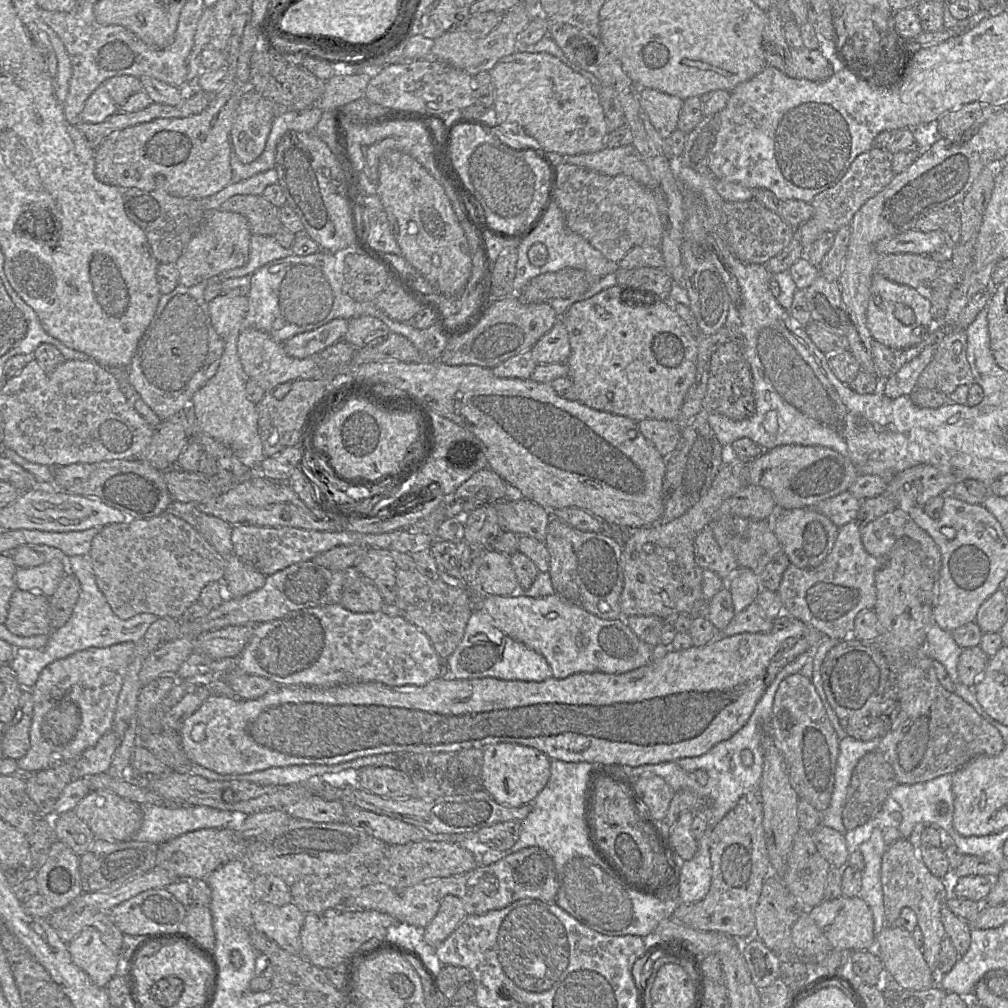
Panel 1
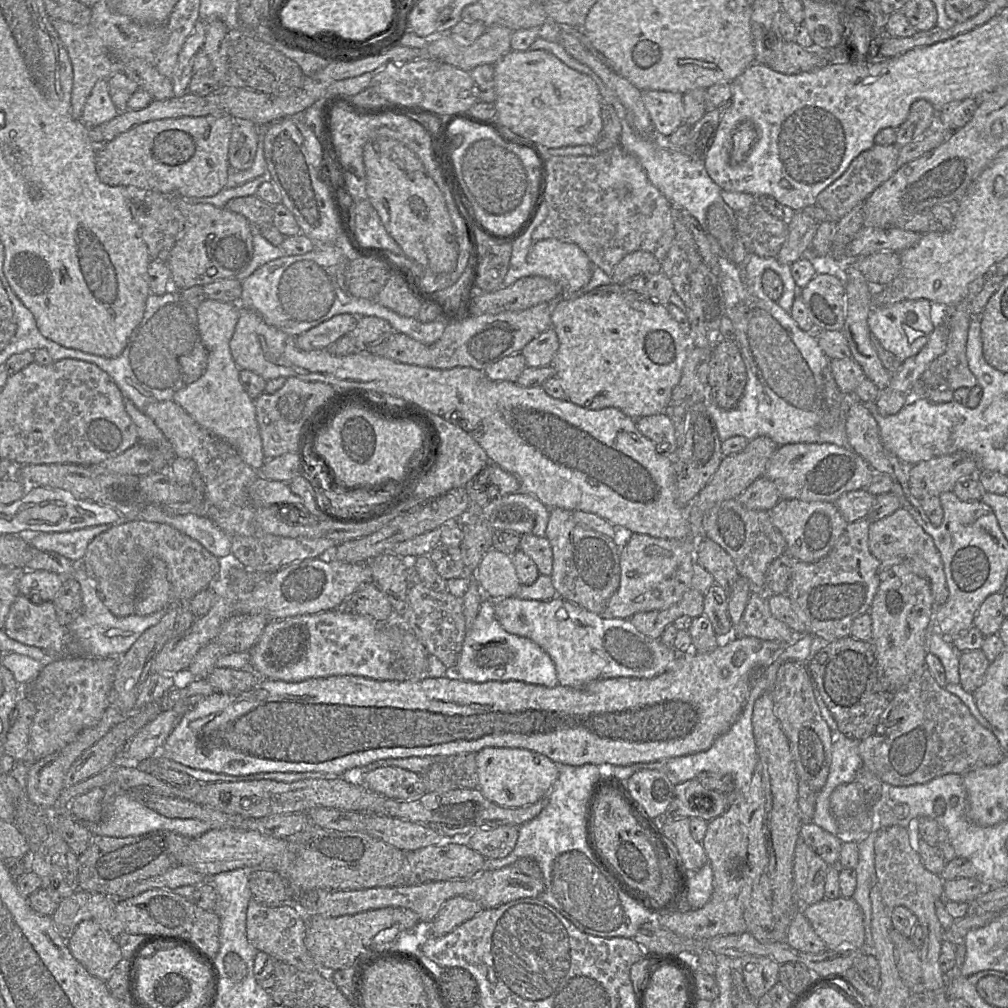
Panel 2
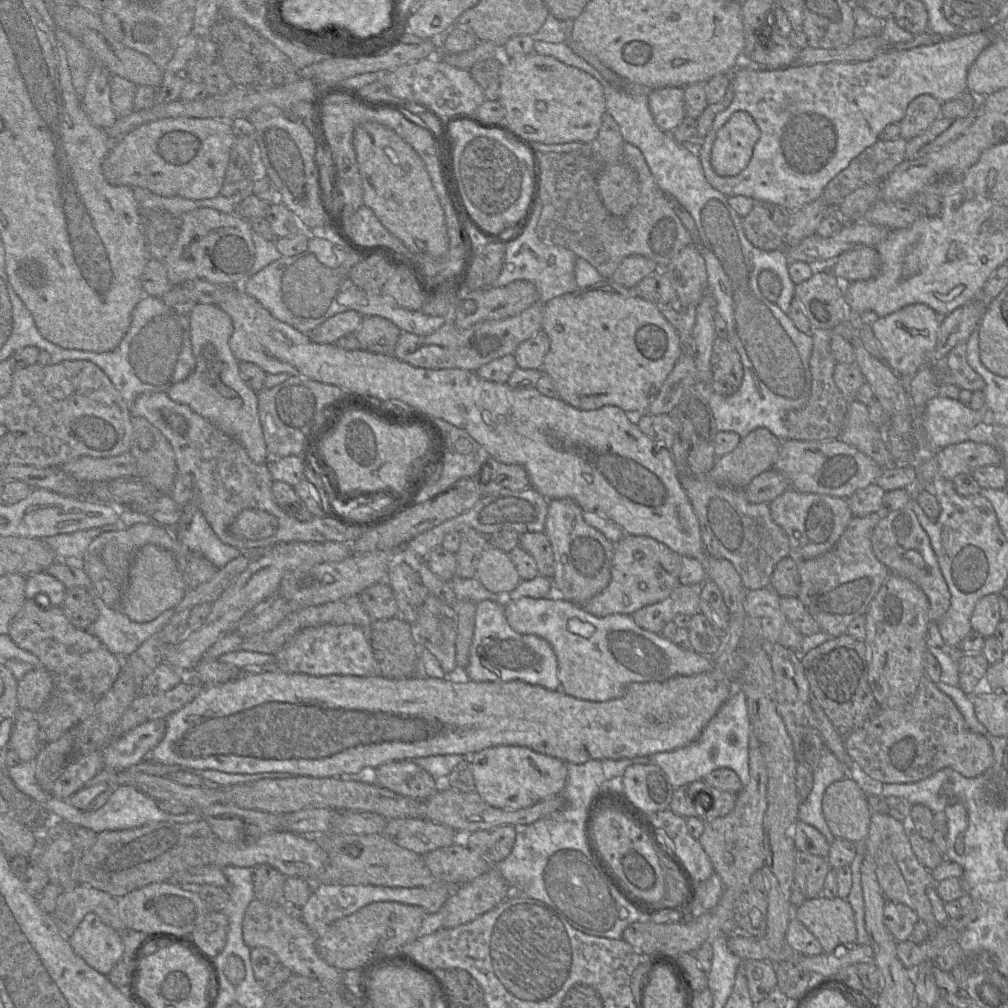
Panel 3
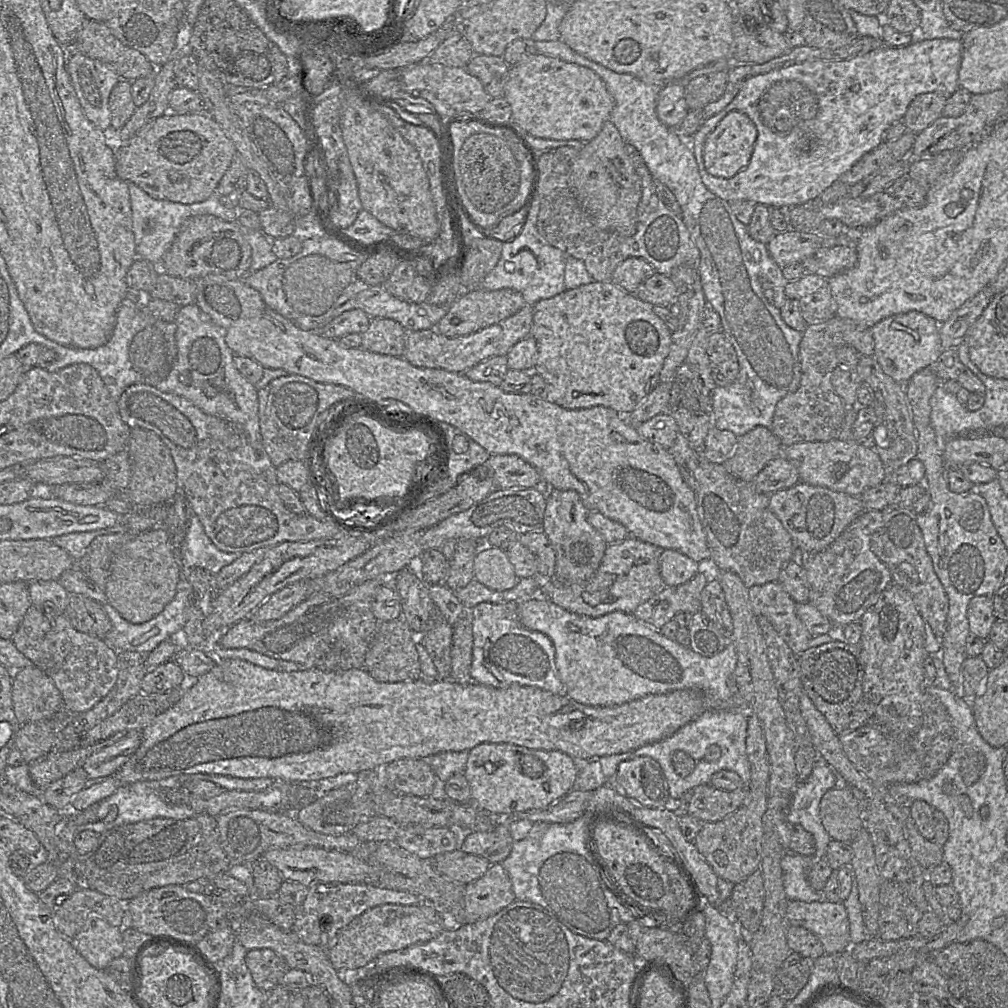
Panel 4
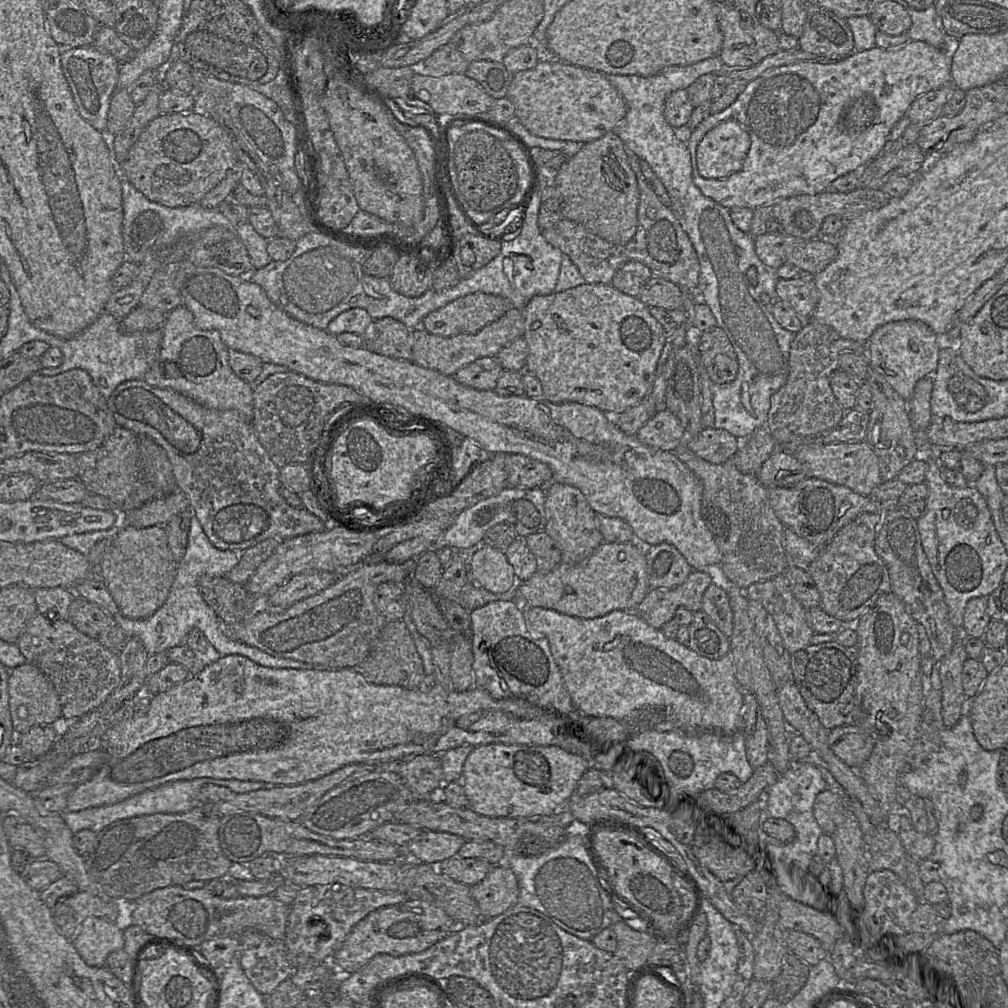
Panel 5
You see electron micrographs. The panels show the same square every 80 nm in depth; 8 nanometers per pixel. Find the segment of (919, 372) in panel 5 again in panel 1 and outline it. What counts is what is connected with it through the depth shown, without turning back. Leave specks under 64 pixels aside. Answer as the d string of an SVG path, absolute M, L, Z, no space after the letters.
M875 273L870 288L867 326L873 339L896 350L918 348L934 328L931 301L915 288Z

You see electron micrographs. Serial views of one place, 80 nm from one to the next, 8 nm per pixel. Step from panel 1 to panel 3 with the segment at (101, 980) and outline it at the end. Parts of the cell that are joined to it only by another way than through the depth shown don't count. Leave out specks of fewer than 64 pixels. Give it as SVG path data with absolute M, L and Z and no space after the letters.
M87 913L80 922L69 943L73 951L81 957L91 968L107 976L113 966L123 958L124 945L120 934L104 924L94 913Z

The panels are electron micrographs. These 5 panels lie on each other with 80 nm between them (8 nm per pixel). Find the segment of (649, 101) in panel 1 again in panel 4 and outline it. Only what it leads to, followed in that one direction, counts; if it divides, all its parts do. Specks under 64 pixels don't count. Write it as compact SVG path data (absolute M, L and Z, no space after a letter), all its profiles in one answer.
M668 82L659 91L656 113L659 120L671 129L677 129L689 112L685 100L685 83Z

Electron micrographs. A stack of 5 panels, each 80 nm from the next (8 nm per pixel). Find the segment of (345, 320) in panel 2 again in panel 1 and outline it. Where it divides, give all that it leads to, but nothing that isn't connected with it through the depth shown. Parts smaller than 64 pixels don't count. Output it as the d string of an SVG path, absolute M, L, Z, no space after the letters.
M336 318L307 332L299 333L283 343L287 355L303 359L314 356L328 346L342 340L347 331L348 321Z

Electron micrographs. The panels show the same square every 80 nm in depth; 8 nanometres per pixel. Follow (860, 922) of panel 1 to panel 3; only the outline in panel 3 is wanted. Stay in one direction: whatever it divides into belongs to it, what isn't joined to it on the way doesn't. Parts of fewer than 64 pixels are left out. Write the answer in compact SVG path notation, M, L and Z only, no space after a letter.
M822 895L805 899L794 908L793 917L818 939L825 953L856 944L854 912L846 899L828 899Z

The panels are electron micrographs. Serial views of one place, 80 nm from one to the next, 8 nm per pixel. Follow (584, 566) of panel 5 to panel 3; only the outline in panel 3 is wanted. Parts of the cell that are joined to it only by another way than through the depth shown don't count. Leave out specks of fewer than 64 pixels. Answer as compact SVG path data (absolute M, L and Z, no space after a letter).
M625 535L615 544L609 584L582 606L596 617L632 615L644 606L666 599L680 586L681 566L682 556L668 546L651 537Z

